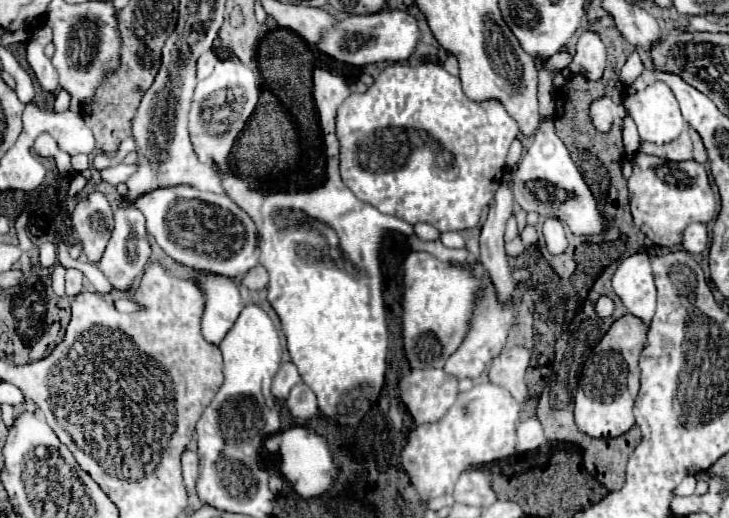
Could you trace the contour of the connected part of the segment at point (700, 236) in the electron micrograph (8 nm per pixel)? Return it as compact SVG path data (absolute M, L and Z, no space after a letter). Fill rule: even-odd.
M695 222L695 224L687 226L687 230L683 232L681 246L691 254L699 254L699 252L703 252L707 248L707 242L709 242L707 226L701 224L701 222Z

